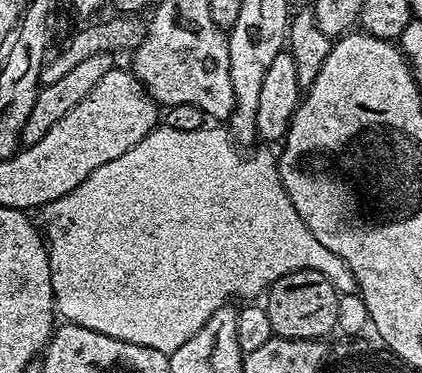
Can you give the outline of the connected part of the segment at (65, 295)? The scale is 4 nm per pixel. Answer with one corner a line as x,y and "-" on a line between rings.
160,124
142,140
138,140
138,144
130,148
130,152
122,152
122,156
118,156
118,160
110,160
110,164
102,164
98,172
90,172
90,176
86,176
86,180
82,180
82,184
78,184
74,192
43,207
44,222
48,225
46,245
52,273
52,292
58,303
59,317
61,314
64,322
73,322
82,328
90,328
94,332
102,332
130,344
142,344
169,355
182,348
182,344
186,344
186,340
190,340
190,336
194,336
206,324
206,320
210,320
210,316
218,312
218,308
229,305
230,300
236,300
232,298
255,299
252,298
255,294
263,295
276,280
292,270
317,270
328,278
340,294
357,293
356,281
350,268
341,258
334,256
330,248
325,248
321,242
314,240
314,232
310,232
302,216
298,216
280,179
277,155
268,150
260,150
257,154
248,153
252,152
241,149
227,129
205,128
194,132
178,132
178,128

